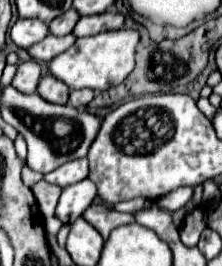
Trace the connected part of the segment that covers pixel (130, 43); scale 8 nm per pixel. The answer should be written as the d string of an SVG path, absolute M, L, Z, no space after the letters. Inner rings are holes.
M114 30L100 32L96 36L78 38L64 54L50 60L50 74L62 80L70 90L72 88L92 88L92 90L108 90L118 86L134 68L134 52L140 34L136 30Z

